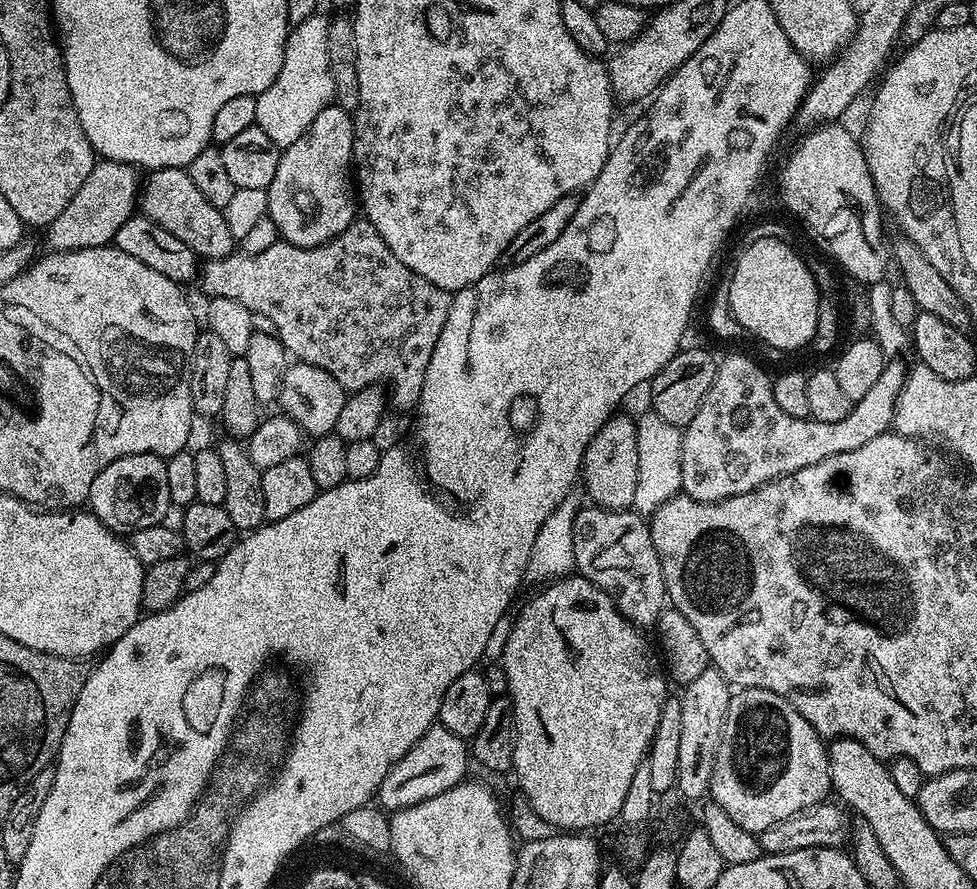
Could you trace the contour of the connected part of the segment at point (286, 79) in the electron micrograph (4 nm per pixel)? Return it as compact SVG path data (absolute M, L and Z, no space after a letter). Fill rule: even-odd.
M317 14L301 24L291 25L284 47L282 70L266 91L256 96L255 127L270 138L276 147L289 148L314 122L314 118L334 100L334 78L330 78L330 57L326 55L326 34L329 17ZM320 100L320 104L316 104Z

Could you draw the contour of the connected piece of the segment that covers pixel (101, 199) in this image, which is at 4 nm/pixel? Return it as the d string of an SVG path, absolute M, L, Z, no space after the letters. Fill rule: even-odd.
M99 159L90 174L62 213L48 225L45 234L51 251L71 252L74 249L101 248L109 245L123 222L135 213L138 206L141 177L128 163Z

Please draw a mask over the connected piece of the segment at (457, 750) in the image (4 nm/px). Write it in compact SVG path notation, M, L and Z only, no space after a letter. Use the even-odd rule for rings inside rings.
M440 723L433 724L396 765L386 774L378 793L379 807L385 810L399 810L409 808L418 802L426 802L455 784L461 783L468 772L470 765L470 748L465 737L450 734Z

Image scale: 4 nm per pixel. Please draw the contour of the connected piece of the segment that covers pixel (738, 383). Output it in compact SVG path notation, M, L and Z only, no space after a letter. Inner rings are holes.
M728 356L721 359L716 366L716 377L702 398L702 406L698 406L698 414L690 418L683 428L682 438L682 482L683 495L694 498L703 504L713 504L726 498L734 498L738 494L746 494L750 490L760 488L764 484L776 480L779 476L789 476L791 472L802 470L806 466L814 466L814 462L822 462L822 458L830 458L834 454L846 454L850 450L858 450L870 442L870 438L878 438L892 428L894 406L898 394L904 385L906 364L903 359L892 358L887 361L878 382L866 393L866 398L855 401L852 409L838 422L822 422L821 420L799 420L790 418L774 402L772 389L773 377L767 376L748 356Z

